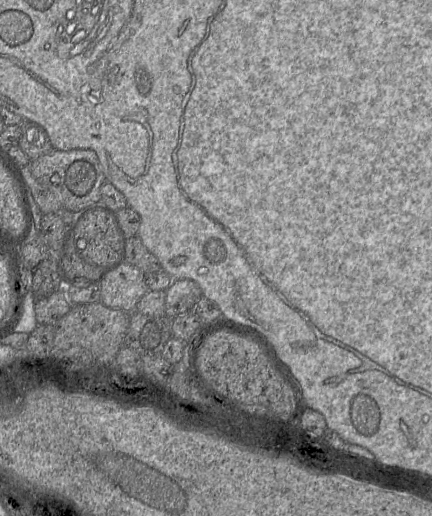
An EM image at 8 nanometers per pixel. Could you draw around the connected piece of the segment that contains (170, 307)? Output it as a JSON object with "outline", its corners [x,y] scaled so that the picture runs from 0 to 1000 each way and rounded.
{"outline":[[[438,541],[400,543],[382,566],[382,610],[394,618],[442,603],[470,578],[463,554]]]}

